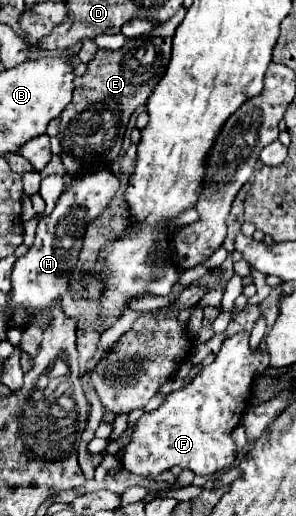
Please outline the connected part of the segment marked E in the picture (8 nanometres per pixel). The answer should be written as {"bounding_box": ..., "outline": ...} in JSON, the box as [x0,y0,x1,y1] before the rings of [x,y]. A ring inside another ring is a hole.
{"bounding_box":[58,38,170,176],"outline":[[[130,38],[120,50],[98,50],[88,62],[86,74],[74,78],[74,98],[60,116],[58,134],[64,148],[60,158],[70,174],[76,176],[82,170],[110,168],[122,148],[130,116],[148,100],[152,88],[162,80],[170,60],[170,48],[170,38]]]}

